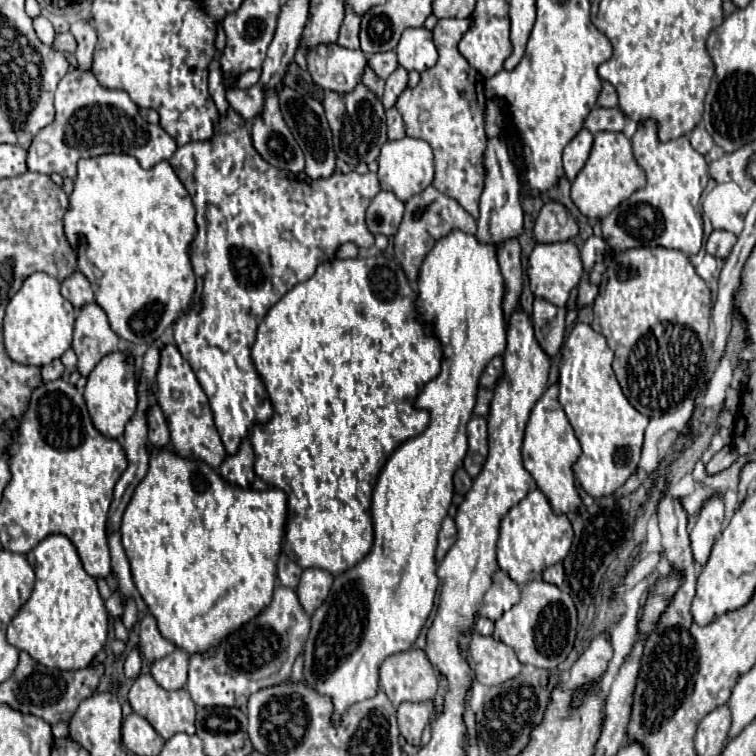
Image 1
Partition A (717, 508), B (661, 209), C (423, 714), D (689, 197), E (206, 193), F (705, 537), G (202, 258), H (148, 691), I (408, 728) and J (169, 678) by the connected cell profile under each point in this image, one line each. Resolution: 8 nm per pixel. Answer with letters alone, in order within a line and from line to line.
A F
B D
C I
E G
H
J

